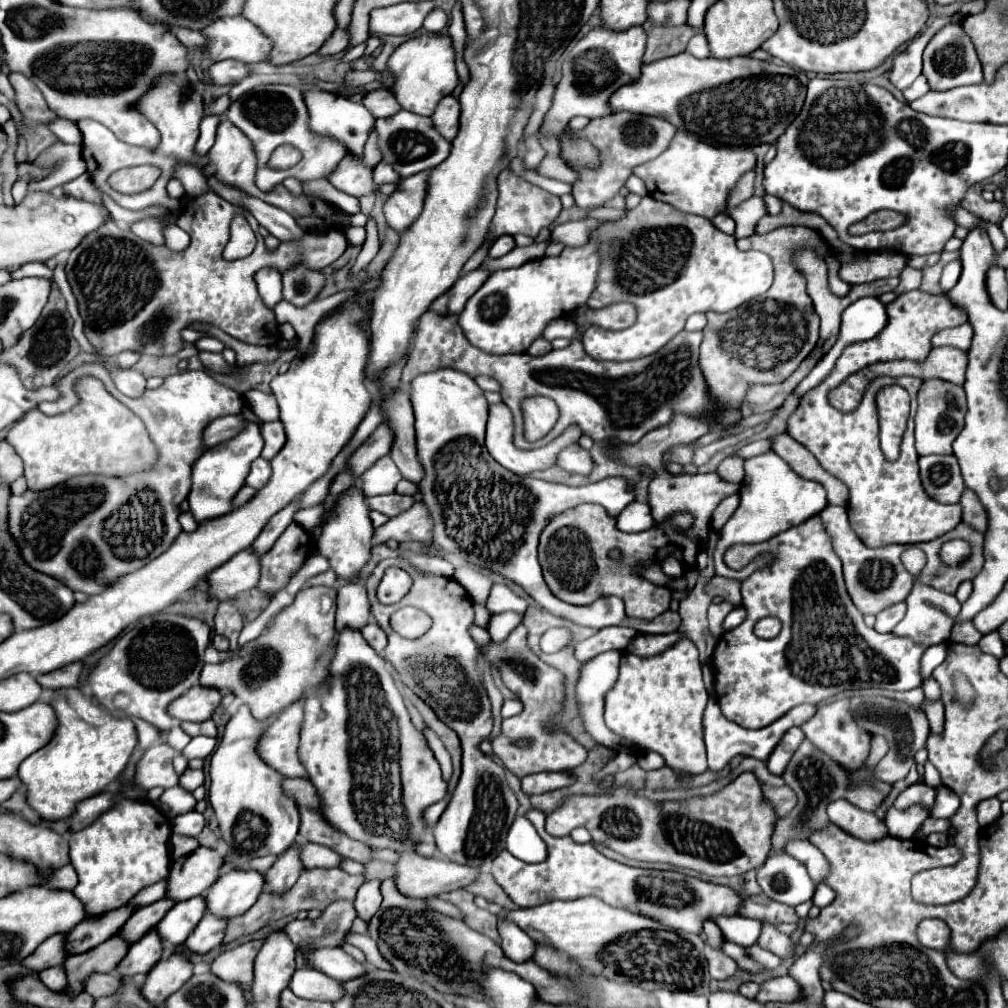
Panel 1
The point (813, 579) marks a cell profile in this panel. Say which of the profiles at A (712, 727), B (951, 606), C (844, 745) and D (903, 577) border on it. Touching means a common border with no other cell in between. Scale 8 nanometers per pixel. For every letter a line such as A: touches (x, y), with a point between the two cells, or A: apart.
A: touches (763, 726)
B: touches (904, 636)
C: touches (826, 701)
D: touches (841, 567)

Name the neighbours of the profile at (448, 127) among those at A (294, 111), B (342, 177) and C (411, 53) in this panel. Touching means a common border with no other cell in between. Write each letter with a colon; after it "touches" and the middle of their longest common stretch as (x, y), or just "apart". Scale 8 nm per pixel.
A: apart
B: apart
C: touches (438, 102)

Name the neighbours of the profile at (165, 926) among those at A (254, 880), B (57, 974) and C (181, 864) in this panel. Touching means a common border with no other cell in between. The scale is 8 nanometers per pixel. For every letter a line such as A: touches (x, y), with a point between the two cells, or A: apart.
A: touches (205, 903)
B: apart
C: touches (188, 898)

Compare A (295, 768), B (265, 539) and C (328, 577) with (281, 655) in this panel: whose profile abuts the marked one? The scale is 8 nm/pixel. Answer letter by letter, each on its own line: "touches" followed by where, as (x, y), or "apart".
A: touches (286, 708)
B: apart
C: touches (320, 585)

